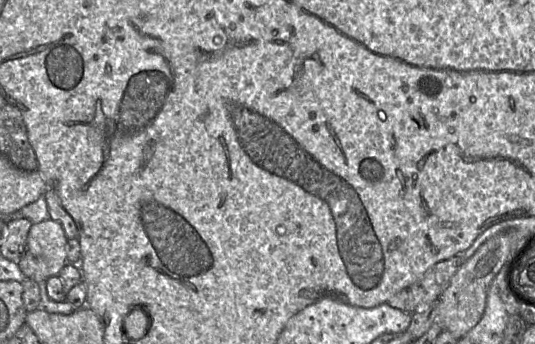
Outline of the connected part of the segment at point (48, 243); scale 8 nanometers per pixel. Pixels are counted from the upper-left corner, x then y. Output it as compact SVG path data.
M50 218L32 224L26 241L26 250L38 261L47 277L58 276L67 264L68 238L62 226Z

